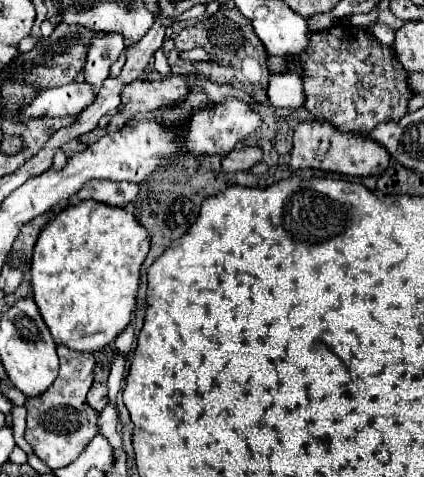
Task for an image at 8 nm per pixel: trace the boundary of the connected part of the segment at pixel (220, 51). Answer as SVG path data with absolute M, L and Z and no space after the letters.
M237 8L217 12L211 18L197 22L193 26L183 28L175 40L173 40L177 50L191 50L191 48L203 48L209 52L211 60L203 62L193 62L193 70L203 76L205 80L213 84L229 84L237 92L243 92L245 96L253 98L255 102L267 102L267 80L269 80L269 70L267 70L267 52L257 38L251 20L247 20Z

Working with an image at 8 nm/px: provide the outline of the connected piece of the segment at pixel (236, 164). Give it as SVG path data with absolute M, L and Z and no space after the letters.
M245 146L245 148L235 148L227 156L223 156L223 170L225 172L239 172L239 170L249 170L261 162L261 150L255 146Z

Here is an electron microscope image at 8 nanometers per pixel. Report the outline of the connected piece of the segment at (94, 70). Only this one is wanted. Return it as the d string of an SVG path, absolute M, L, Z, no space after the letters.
M103 34L91 40L87 66L83 68L83 74L85 74L85 82L93 88L95 94L99 92L103 80L109 76L109 68L119 58L123 48L125 48L123 36L119 34Z

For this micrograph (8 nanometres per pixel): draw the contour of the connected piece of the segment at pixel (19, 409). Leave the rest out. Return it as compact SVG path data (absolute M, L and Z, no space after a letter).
M15 406L11 414L13 414L13 428L15 428L15 442L17 442L17 446L19 446L19 448L23 448L27 454L33 454L31 444L23 438L27 408L25 408L25 406Z

